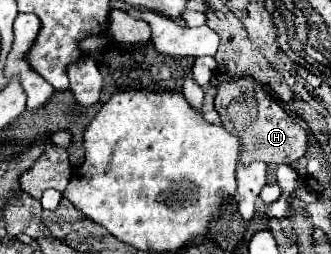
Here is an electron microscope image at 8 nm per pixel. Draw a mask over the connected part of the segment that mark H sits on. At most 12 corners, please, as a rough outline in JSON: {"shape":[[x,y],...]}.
{"shape":[[253,79],[219,83],[241,163],[291,165],[307,131]]}

